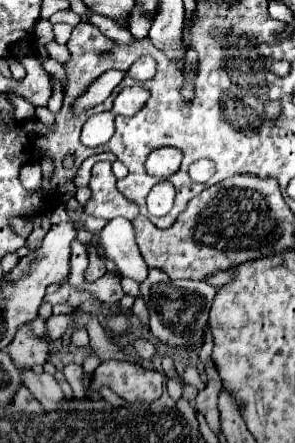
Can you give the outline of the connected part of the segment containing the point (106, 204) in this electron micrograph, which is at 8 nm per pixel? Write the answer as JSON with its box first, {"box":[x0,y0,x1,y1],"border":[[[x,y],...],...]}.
{"box":[83,163,139,221],"border":[[[103,163],[105,167],[93,167],[91,171],[91,181],[89,181],[89,189],[91,189],[91,199],[89,203],[83,207],[83,211],[91,217],[101,217],[101,219],[115,219],[115,217],[125,217],[129,221],[133,221],[139,215],[139,207],[131,201],[127,201],[115,187],[117,179],[111,171],[111,167],[107,167],[107,163]]]}

